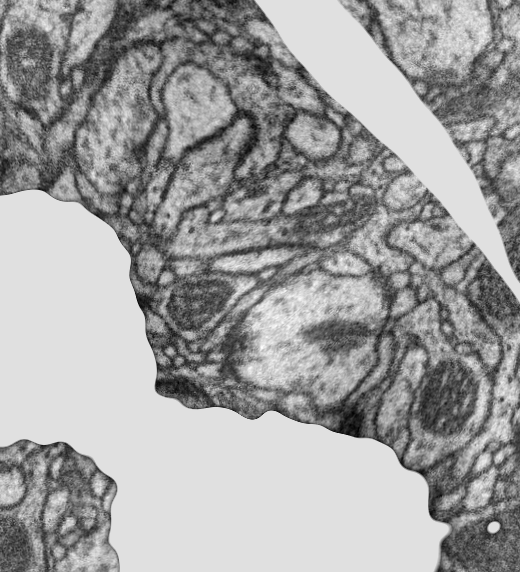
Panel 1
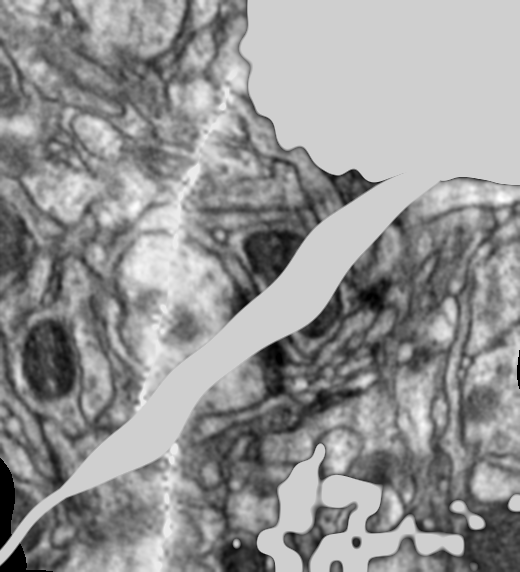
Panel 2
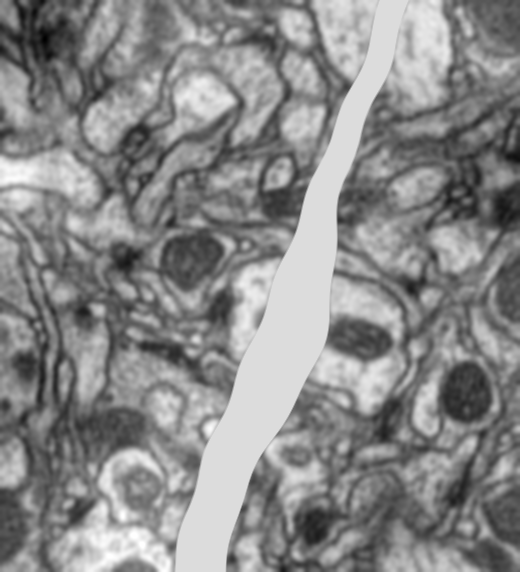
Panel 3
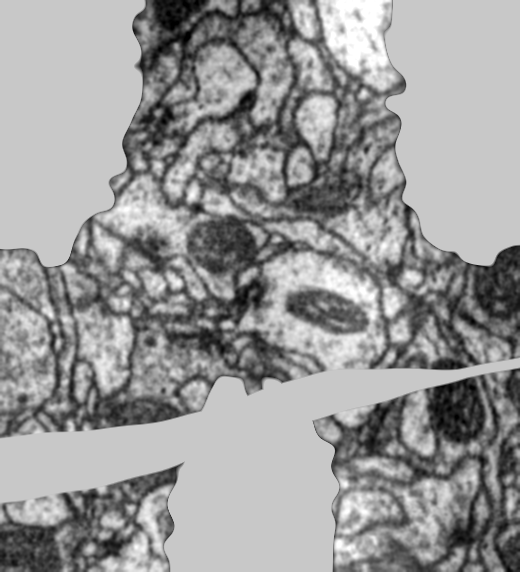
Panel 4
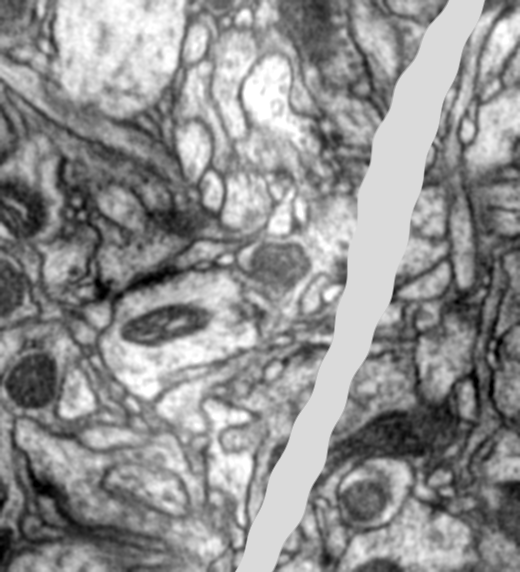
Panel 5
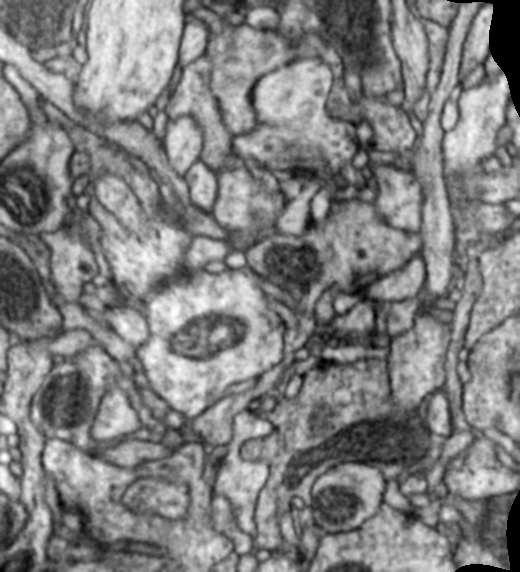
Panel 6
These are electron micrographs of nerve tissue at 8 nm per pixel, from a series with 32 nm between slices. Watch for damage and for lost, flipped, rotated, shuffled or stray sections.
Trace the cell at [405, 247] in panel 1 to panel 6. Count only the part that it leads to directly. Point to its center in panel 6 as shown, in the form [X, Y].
[72, 263]

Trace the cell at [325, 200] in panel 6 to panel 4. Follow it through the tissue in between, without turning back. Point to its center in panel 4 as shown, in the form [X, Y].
[195, 189]

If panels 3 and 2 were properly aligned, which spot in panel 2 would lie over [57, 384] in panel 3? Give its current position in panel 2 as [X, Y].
[447, 421]

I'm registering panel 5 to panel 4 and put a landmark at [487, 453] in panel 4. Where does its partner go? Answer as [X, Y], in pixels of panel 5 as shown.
[6, 415]

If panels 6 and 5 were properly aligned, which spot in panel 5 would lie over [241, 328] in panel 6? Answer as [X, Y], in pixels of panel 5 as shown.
[205, 318]

